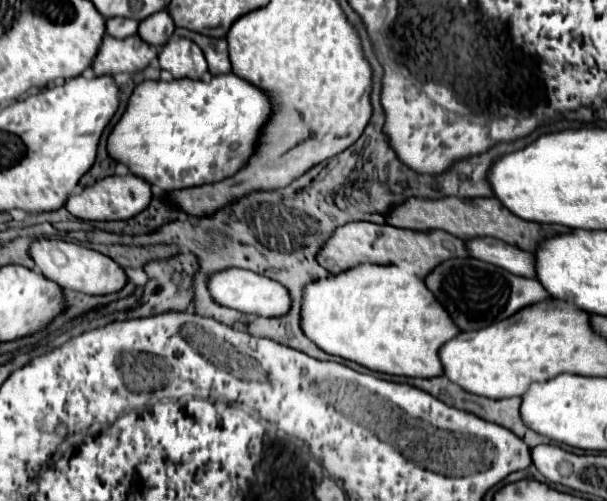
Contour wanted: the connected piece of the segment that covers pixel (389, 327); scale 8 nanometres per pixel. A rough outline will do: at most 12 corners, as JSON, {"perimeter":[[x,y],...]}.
{"perimeter":[[358,264],[304,288],[302,330],[374,372],[442,376],[460,328],[424,280]]}

